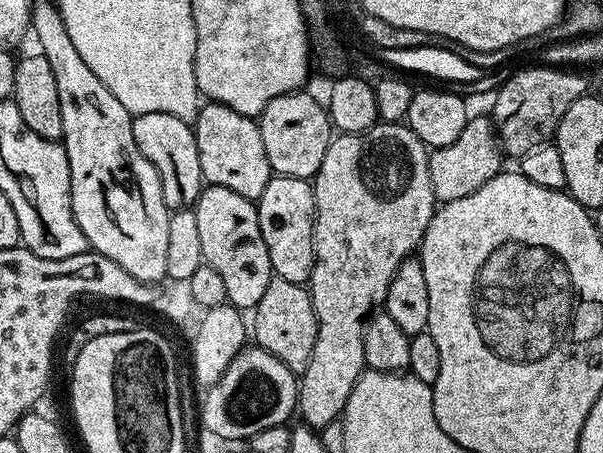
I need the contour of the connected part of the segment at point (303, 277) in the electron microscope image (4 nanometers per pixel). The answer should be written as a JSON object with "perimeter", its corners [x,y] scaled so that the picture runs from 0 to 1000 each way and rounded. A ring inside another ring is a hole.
{"perimeter":[[[453,386],[448,404],[441,404],[441,422],[434,422],[428,437],[425,464],[428,492],[434,501],[434,528],[441,528],[441,554],[448,554],[453,605],[474,616],[474,625],[504,629],[516,623],[517,592],[524,578],[524,430],[519,402],[501,391]]]}

